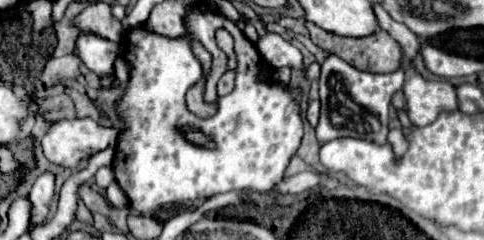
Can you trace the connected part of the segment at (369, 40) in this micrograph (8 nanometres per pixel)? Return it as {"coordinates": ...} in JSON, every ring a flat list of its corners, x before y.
{"coordinates":[[305,22,311,40,325,52,339,56,347,64,365,72,393,72,399,68,401,48,383,30,373,32,363,38,345,38,321,30,319,26]]}

